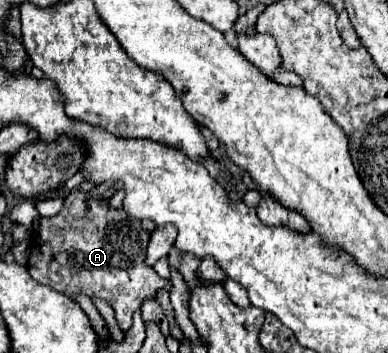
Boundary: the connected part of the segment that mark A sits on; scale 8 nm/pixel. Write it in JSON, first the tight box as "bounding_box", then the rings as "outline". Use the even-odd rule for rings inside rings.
{"bounding_box":[28,192,172,332],"outline":[[[70,192],[70,196],[64,202],[64,210],[52,218],[40,220],[40,230],[32,238],[32,252],[28,260],[28,272],[32,278],[40,284],[46,284],[70,298],[76,298],[80,294],[90,298],[102,298],[106,300],[116,314],[116,322],[122,332],[126,332],[132,326],[132,316],[136,310],[140,310],[144,300],[156,298],[156,292],[166,288],[170,290],[172,284],[164,278],[160,278],[154,268],[144,264],[146,256],[146,244],[148,234],[142,230],[140,220],[130,218],[124,210],[110,210],[108,204],[98,204],[98,200],[90,200],[90,206],[86,208],[86,194],[84,192]]]}

